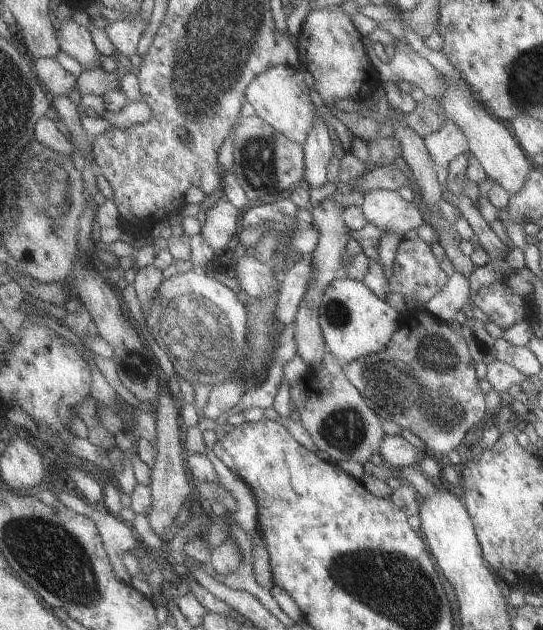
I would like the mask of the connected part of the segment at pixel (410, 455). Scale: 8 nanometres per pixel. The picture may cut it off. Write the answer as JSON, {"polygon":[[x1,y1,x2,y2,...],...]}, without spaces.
{"polygon":[[385,436,380,444,380,456,384,463,399,471,408,466,418,467,424,455,402,436]]}

